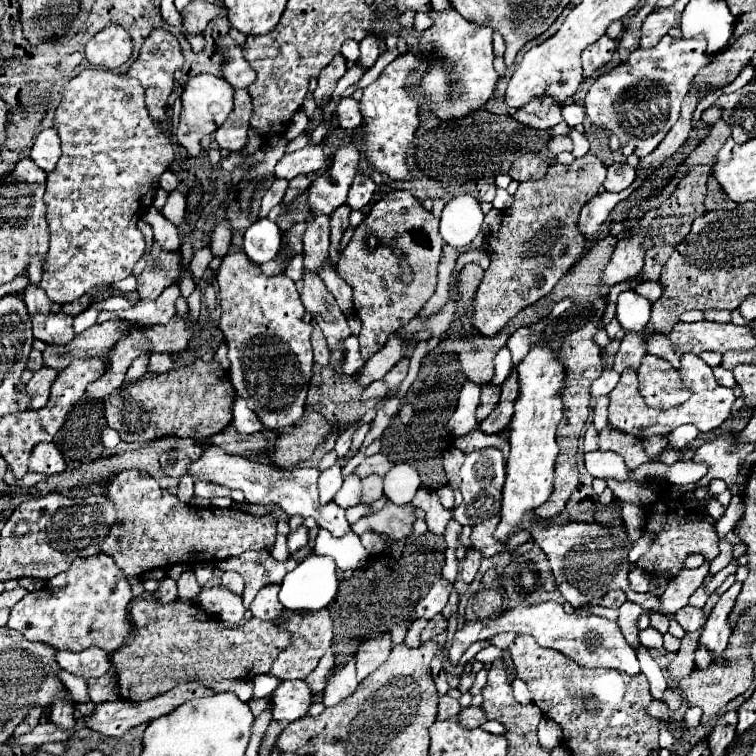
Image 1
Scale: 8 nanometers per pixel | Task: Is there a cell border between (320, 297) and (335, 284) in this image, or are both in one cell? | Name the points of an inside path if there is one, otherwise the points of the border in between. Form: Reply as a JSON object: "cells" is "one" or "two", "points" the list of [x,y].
{"cells":"two","points":[[318,274],[327,286],[329,293],[337,300],[341,311],[349,317]]}

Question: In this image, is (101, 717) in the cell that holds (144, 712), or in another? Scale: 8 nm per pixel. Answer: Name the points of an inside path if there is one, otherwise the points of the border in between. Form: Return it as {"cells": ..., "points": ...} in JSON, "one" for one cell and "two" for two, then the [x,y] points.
{"cells":"one","points":[[122,715]]}

